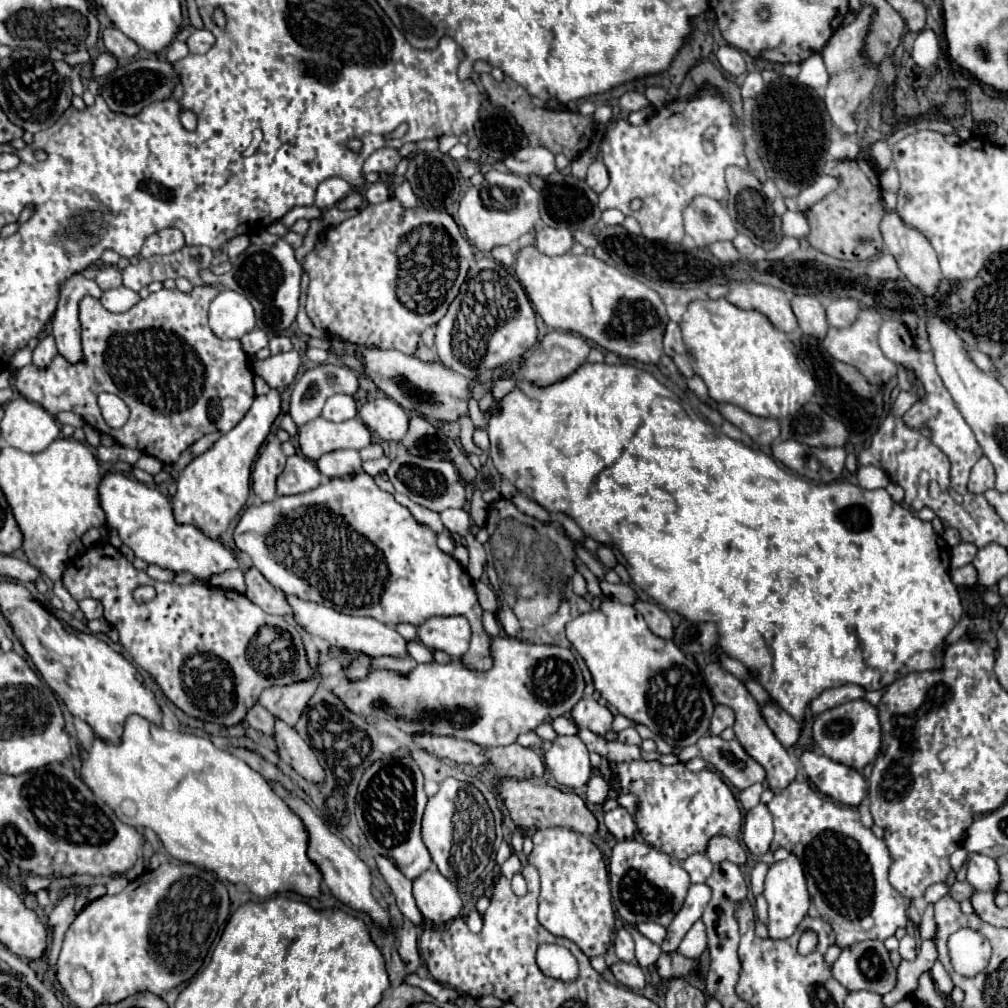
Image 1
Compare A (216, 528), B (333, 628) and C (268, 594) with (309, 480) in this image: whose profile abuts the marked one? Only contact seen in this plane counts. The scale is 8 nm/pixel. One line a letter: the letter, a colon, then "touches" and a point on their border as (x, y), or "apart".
A: apart
B: apart
C: apart

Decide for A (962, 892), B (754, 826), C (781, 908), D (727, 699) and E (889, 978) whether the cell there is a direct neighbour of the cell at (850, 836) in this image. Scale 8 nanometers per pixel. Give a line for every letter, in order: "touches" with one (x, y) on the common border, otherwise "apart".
A: apart
B: touches (772, 826)
C: touches (803, 874)
D: touches (786, 786)
E: touches (863, 940)

